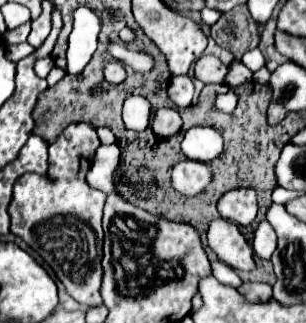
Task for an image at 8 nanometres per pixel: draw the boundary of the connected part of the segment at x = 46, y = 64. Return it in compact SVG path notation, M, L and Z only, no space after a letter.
M42 57L42 59L36 59L36 63L34 63L34 71L36 71L36 75L38 77L46 77L48 75L48 71L54 67L54 61L52 61L52 57Z

